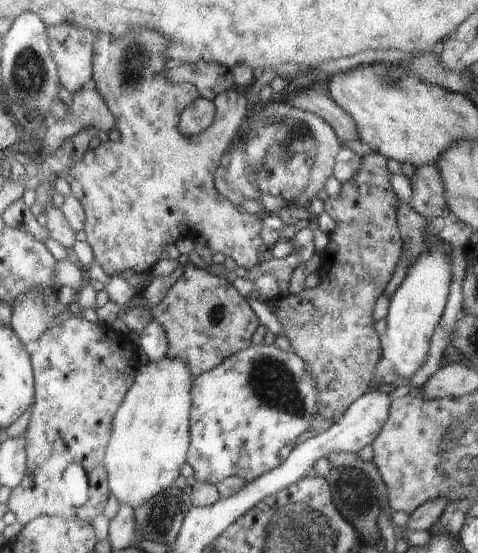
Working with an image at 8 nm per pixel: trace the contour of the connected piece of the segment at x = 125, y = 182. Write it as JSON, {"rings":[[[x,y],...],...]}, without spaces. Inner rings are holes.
{"rings":[[[129,31],[121,39],[113,39],[111,35],[103,33],[101,37],[97,36],[93,44],[93,75],[90,85],[96,88],[115,117],[121,139],[107,139],[94,150],[88,149],[81,160],[64,174],[71,193],[79,200],[79,212],[84,212],[86,216],[86,242],[91,246],[95,261],[111,278],[123,271],[147,273],[160,261],[165,245],[175,244],[188,236],[195,241],[205,237],[211,253],[223,253],[231,257],[246,271],[253,269],[260,263],[262,254],[261,217],[258,214],[239,212],[236,205],[217,193],[213,181],[221,157],[230,149],[230,143],[240,130],[241,123],[249,115],[246,92],[231,87],[219,93],[212,101],[216,107],[213,123],[199,135],[183,135],[177,129],[180,113],[200,97],[198,89],[189,83],[171,83],[165,77],[162,64],[168,62],[165,51],[169,47],[169,39],[165,39],[165,35],[159,31],[145,31],[145,35],[155,35],[155,47],[143,45],[143,41],[139,43],[139,39],[131,35],[137,35],[137,31]]]}

